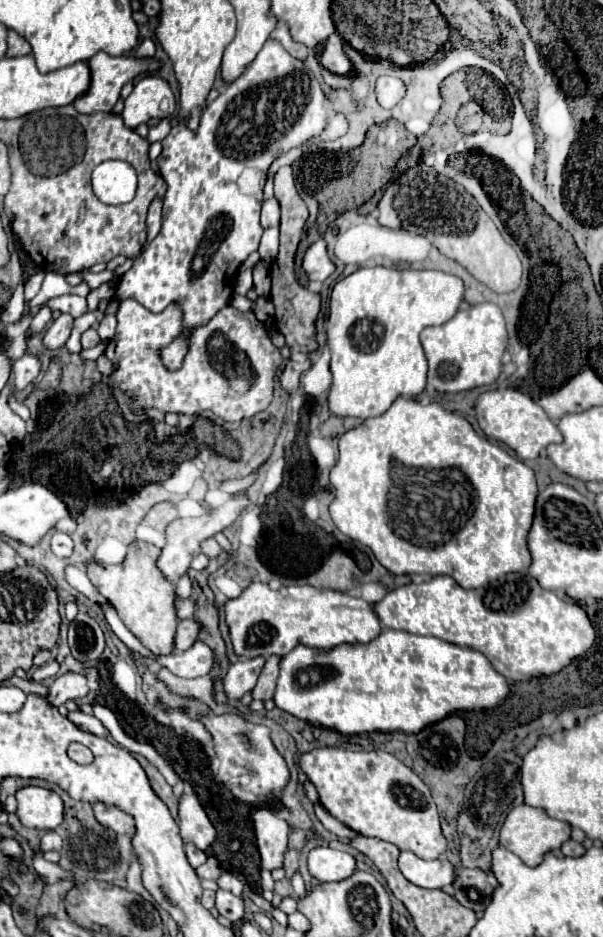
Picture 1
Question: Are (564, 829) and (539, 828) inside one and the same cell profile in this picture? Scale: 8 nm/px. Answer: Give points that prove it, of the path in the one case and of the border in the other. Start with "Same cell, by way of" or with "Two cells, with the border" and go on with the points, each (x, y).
Same cell, by way of (551, 825)

